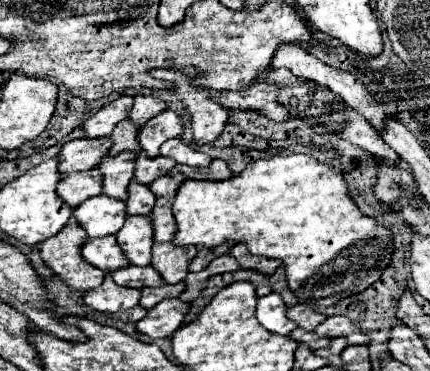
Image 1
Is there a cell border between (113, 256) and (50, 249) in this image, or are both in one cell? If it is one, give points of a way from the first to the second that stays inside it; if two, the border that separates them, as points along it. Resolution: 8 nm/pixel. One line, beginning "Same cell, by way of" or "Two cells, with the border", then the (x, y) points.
Two cells, with the border (89, 239), (83, 245), (81, 255), (86, 259), (86, 262), (103, 270), (105, 273)

